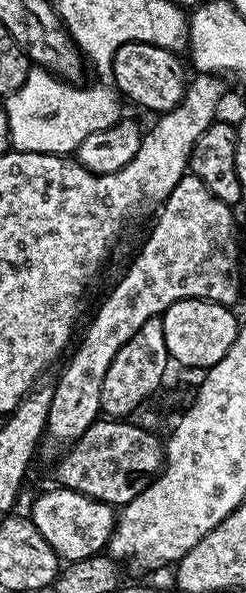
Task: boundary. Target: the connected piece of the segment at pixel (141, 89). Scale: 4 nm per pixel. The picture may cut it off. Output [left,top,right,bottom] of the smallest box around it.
[110,42,188,112]

